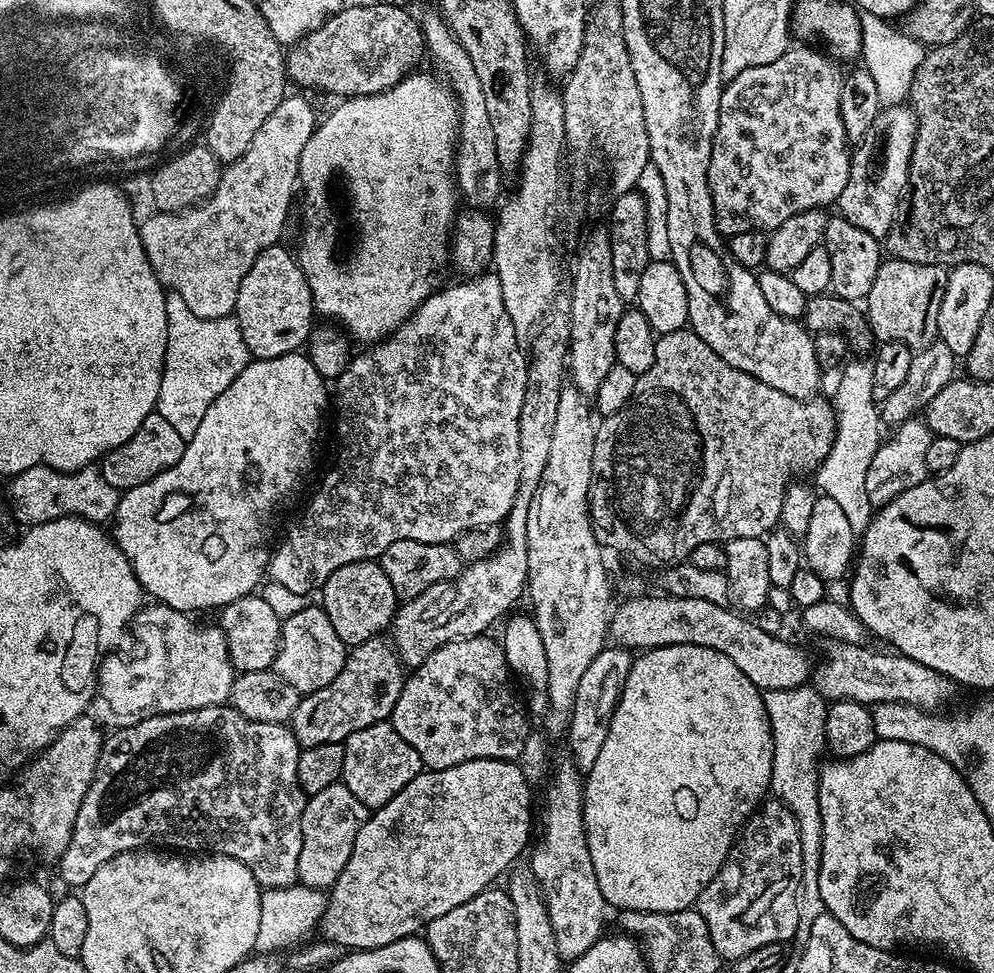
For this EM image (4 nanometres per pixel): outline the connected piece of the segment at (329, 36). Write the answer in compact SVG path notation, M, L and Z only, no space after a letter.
M356 4L345 6L340 11L328 17L320 27L314 31L309 32L307 37L302 40L297 40L295 44L291 45L286 52L286 76L289 81L292 80L296 84L301 84L304 88L317 88L320 92L333 92L336 98L351 98L354 96L373 96L379 92L384 92L387 88L393 88L399 80L404 79L409 72L417 67L416 64L420 60L420 55L425 55L424 35L421 32L421 25L418 23L417 17L412 17L410 13L404 8L399 8L396 4Z

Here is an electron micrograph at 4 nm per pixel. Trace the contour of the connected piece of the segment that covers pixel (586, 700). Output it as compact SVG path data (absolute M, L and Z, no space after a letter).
M605 646L590 662L590 667L578 678L578 694L574 694L574 706L568 718L566 741L572 751L571 763L586 774L598 762L598 754L602 751L602 742L606 742L608 724L612 721L614 710L620 701L626 678L630 674L634 656L629 649L619 646Z

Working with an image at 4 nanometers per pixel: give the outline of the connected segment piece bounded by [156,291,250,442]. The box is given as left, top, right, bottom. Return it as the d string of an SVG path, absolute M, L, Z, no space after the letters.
M169 291L166 295L166 322L168 323L168 341L166 342L166 358L164 359L164 369L162 370L162 382L158 390L158 402L156 411L174 426L174 431L182 434L185 442L194 438L198 434L198 425L201 424L206 410L210 410L210 402L242 374L242 370L250 362L246 338L242 338L242 326L238 326L235 315L223 316L222 318L198 318L186 302L177 292Z

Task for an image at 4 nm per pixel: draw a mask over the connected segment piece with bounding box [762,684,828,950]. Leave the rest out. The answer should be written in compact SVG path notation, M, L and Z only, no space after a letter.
M805 684L793 689L772 689L763 691L764 705L766 706L768 721L771 723L772 741L775 744L774 762L771 766L771 793L794 814L798 822L799 841L802 845L803 882L801 884L801 902L799 904L799 920L792 939L793 947L802 950L810 940L810 929L814 921L827 913L825 903L822 902L818 878L821 874L822 838L824 823L822 822L820 806L820 761L818 756L823 754L826 746L825 718L827 716L827 701L817 693L811 685Z

